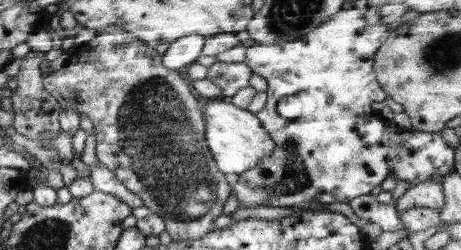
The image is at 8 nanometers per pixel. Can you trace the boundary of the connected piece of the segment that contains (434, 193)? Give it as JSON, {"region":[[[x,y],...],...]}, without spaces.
{"region":[[[435,181],[427,183],[417,183],[409,187],[397,200],[391,201],[398,213],[411,209],[412,207],[428,207],[441,209],[445,203],[443,187]]]}

